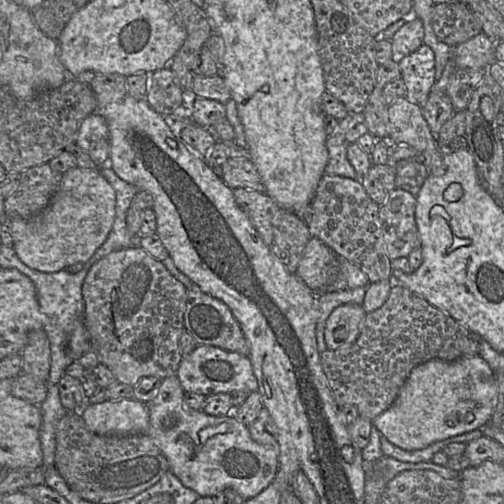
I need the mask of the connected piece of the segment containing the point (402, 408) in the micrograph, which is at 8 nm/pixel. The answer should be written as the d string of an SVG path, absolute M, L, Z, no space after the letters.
M480 355L451 362L431 359L412 369L393 404L374 418L372 424L395 446L408 451L419 450L436 441L482 428L490 422L496 402L495 373Z

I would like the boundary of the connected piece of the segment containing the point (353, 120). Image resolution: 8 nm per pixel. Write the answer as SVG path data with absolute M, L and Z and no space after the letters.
M349 112L346 117L339 120L337 127L327 137L328 162L324 170L325 174L339 175L353 180L361 179L347 158L349 143L346 140L347 131L360 121L364 122L363 113Z

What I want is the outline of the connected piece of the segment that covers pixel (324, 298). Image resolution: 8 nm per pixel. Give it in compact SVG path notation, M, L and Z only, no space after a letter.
M358 287L355 289L323 292L318 295L318 303L320 309L320 317L316 323L316 342L319 353L326 351L324 331L327 318L331 312L338 306L354 303L362 305L367 287Z

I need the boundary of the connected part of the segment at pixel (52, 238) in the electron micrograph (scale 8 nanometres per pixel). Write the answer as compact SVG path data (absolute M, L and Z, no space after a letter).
M77 166L62 174L51 202L39 215L6 221L19 259L31 269L53 273L77 263L85 264L108 238L115 214L115 191L99 169Z

